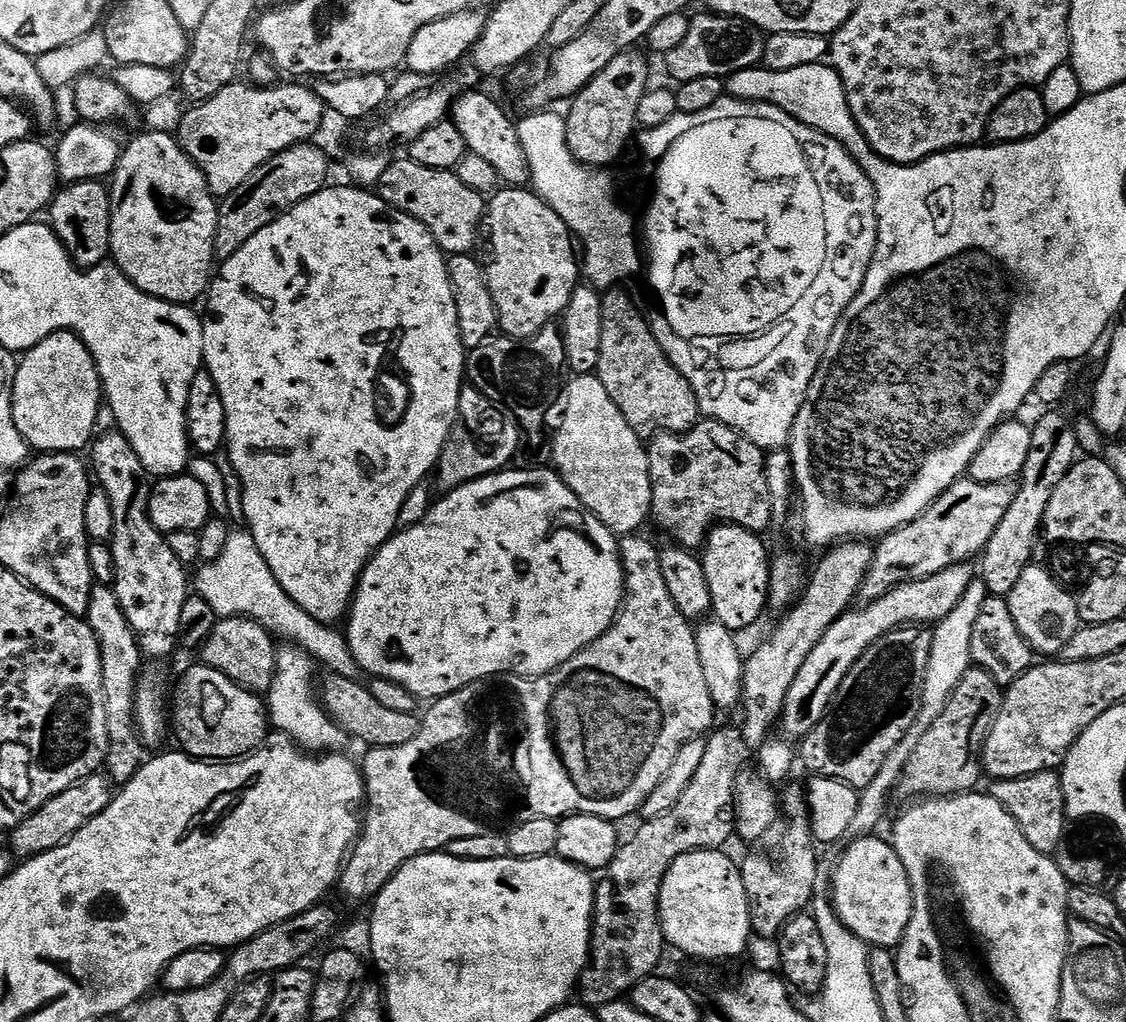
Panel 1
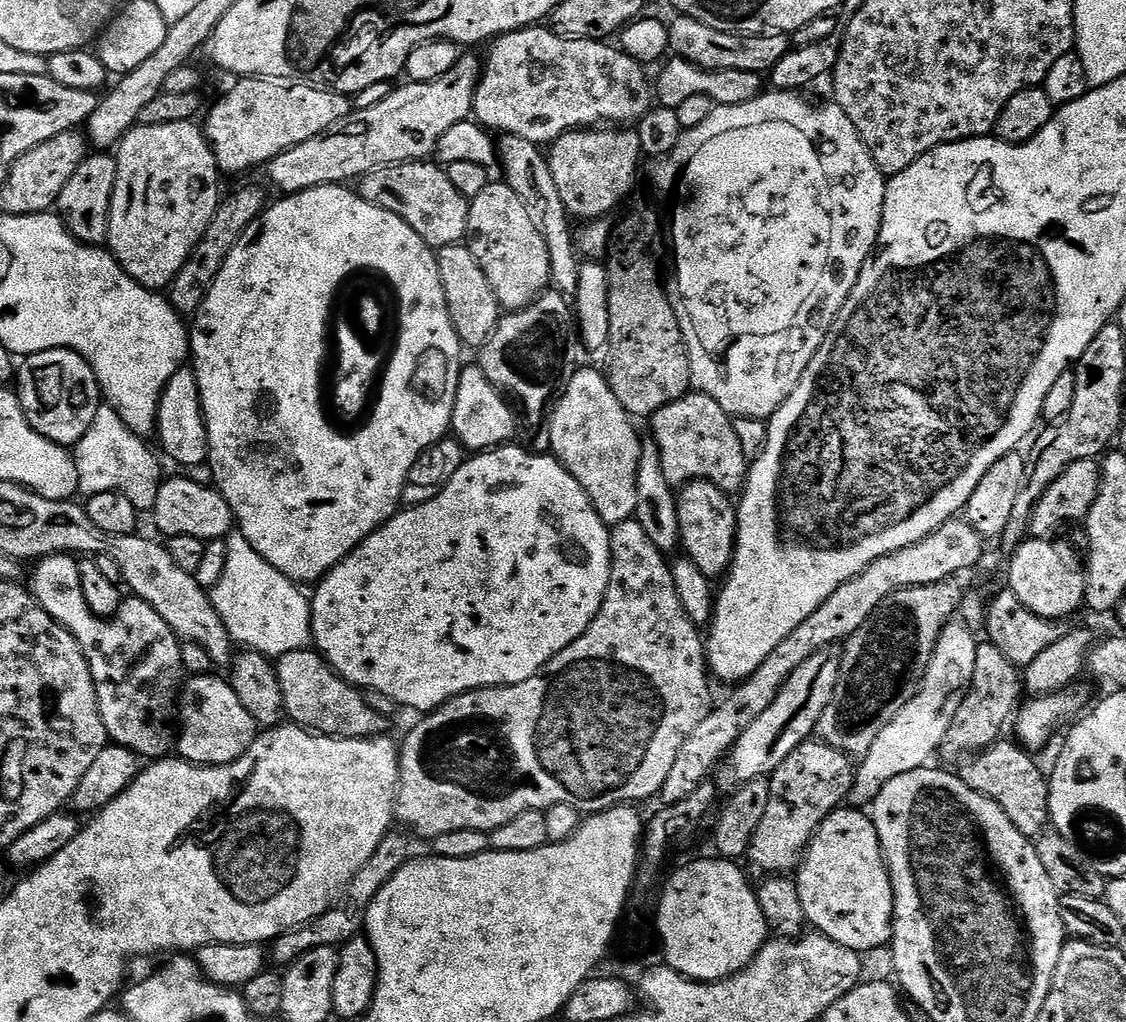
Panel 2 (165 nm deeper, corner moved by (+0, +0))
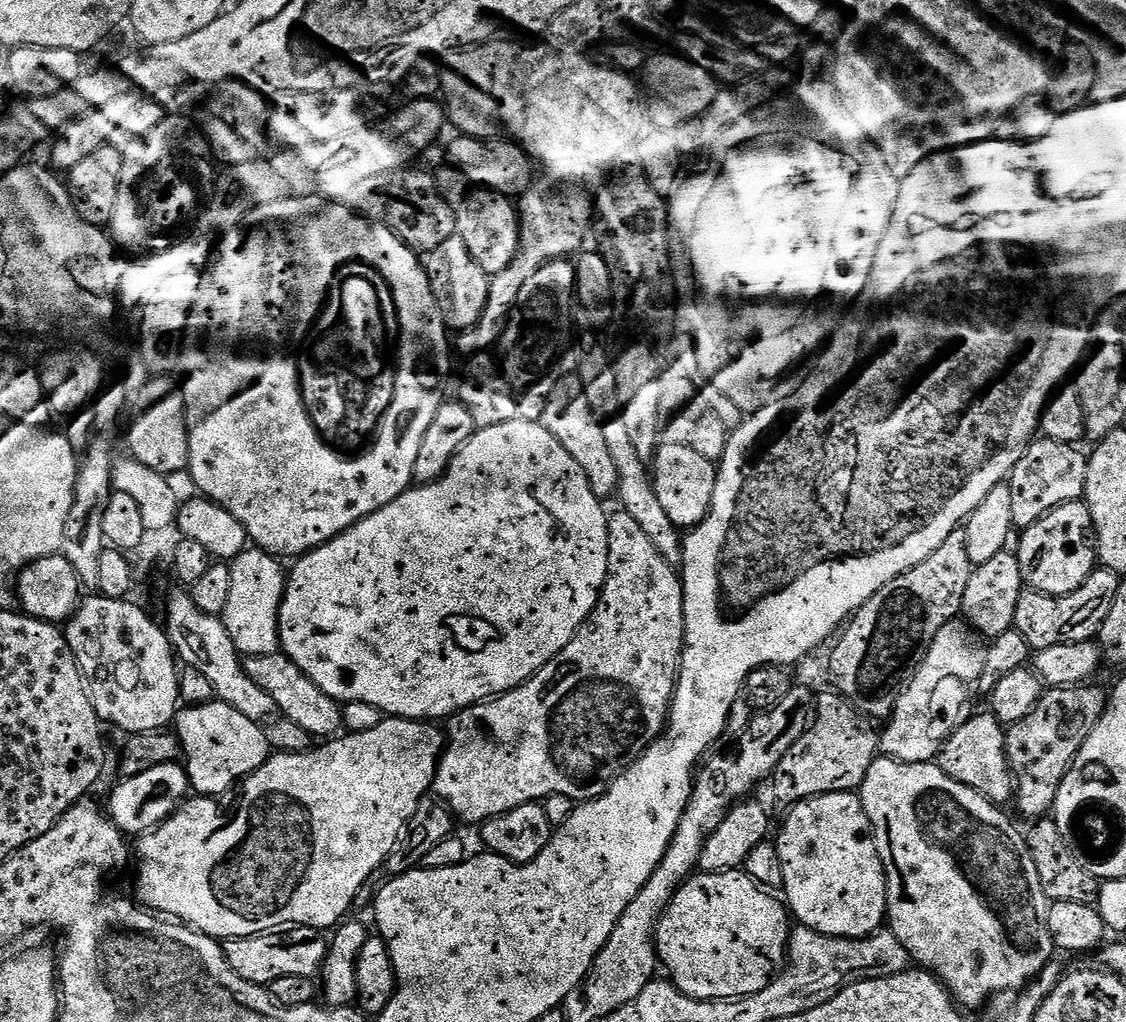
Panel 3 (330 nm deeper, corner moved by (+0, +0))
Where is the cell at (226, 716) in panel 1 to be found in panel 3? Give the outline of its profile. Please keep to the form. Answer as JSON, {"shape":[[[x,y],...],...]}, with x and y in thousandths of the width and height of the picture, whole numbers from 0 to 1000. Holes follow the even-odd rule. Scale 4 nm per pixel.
{"shape":[[[189,687],[164,692],[155,705],[155,715],[160,721],[162,747],[170,774],[186,781],[198,780],[198,775],[206,770],[207,774],[240,739],[234,712],[202,689]]]}

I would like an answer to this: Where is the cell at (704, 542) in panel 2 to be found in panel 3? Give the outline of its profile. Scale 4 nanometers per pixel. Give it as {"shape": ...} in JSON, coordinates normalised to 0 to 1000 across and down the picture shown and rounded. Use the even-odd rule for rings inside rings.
{"shape":[[[590,432],[583,440],[583,448],[578,451],[577,461],[584,491],[588,491],[595,511],[599,511],[599,515],[605,519],[619,517],[632,498],[637,455],[623,448],[623,444],[618,443],[617,440],[613,440],[613,436]]]}

